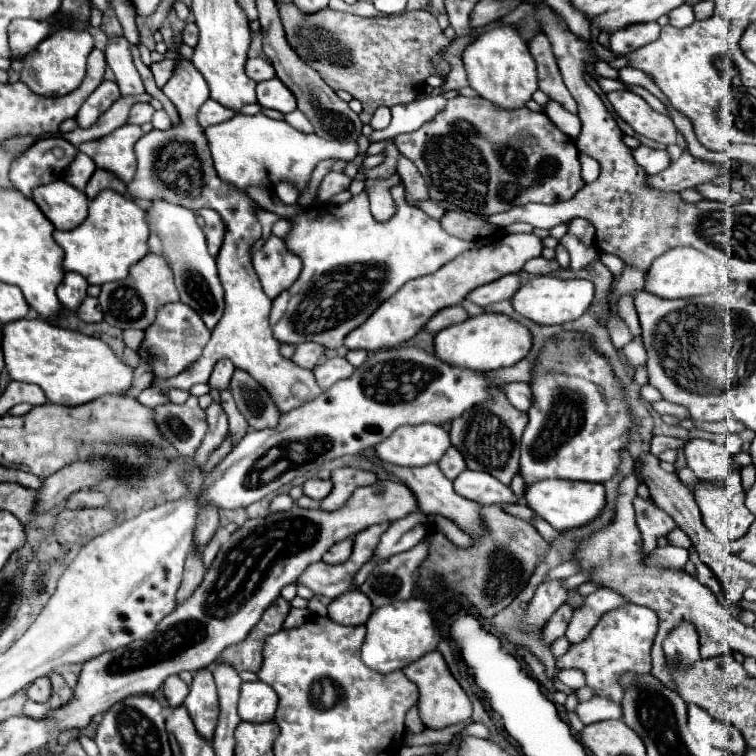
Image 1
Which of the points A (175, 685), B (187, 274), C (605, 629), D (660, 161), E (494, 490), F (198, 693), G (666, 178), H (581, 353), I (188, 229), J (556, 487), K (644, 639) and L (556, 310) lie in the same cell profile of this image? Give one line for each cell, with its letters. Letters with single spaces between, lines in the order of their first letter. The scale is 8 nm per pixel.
A
B I
C K
D
E
F
G
H
J
L

